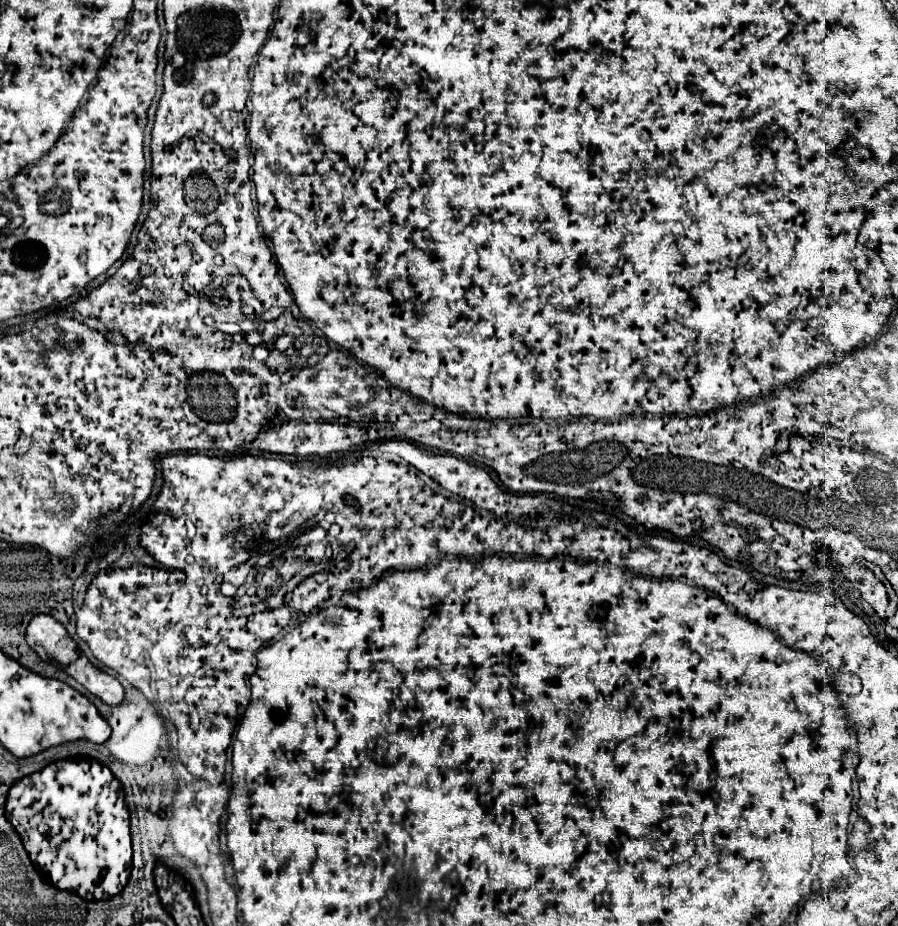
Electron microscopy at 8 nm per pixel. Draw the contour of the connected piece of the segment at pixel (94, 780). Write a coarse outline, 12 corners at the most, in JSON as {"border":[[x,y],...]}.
{"border":[[50,763],[6,815],[56,889],[110,899],[132,865],[108,767]]}

